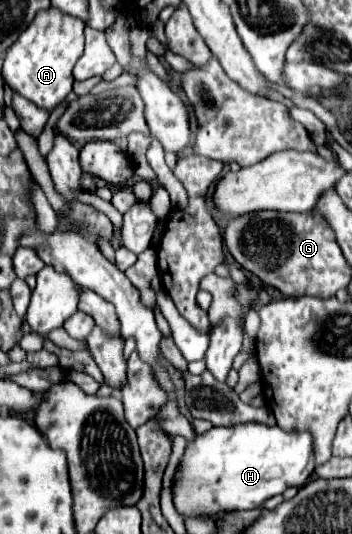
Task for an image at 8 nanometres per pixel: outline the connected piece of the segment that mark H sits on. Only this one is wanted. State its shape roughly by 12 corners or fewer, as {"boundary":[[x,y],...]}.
{"boundary":[[308,430],[188,442],[178,514],[252,510],[314,472]]}

